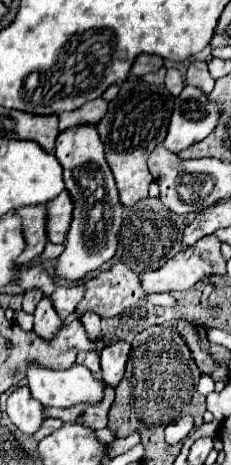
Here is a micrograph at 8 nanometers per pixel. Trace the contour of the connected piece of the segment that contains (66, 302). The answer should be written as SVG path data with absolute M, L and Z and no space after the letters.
M72 285L72 287L56 287L54 293L50 295L50 301L58 317L64 321L70 313L74 313L82 297L84 297L84 285Z

